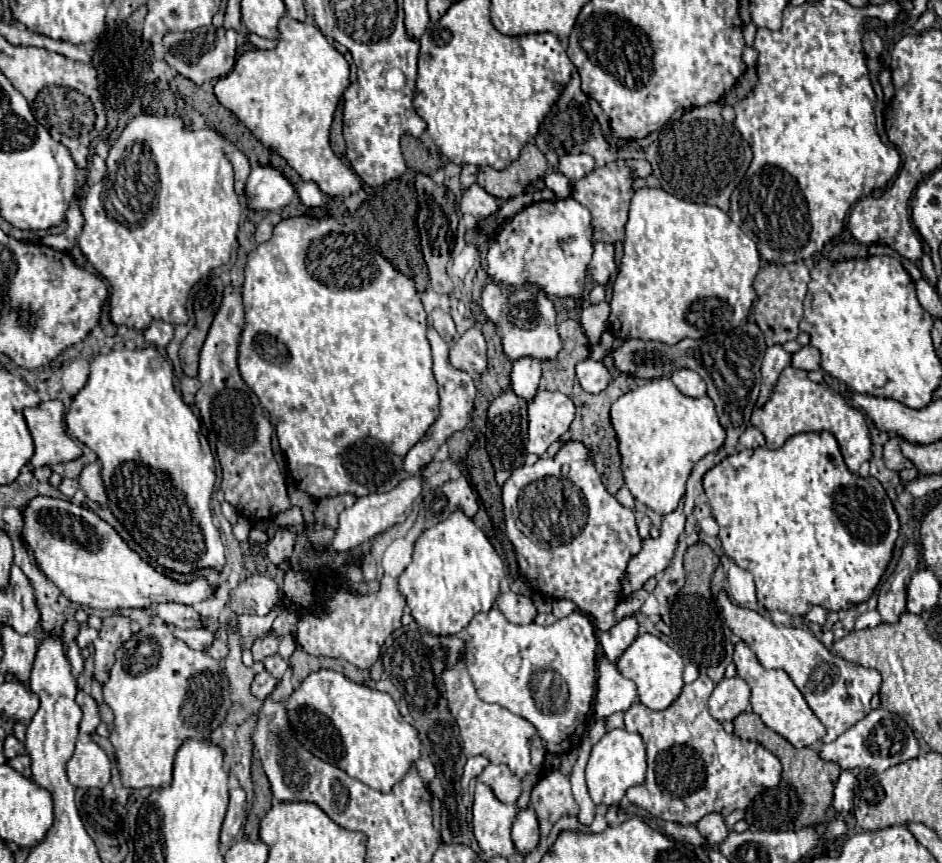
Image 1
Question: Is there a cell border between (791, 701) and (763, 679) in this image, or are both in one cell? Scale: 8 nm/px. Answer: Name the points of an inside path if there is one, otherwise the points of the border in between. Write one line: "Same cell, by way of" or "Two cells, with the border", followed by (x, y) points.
Same cell, by way of (782, 698)

